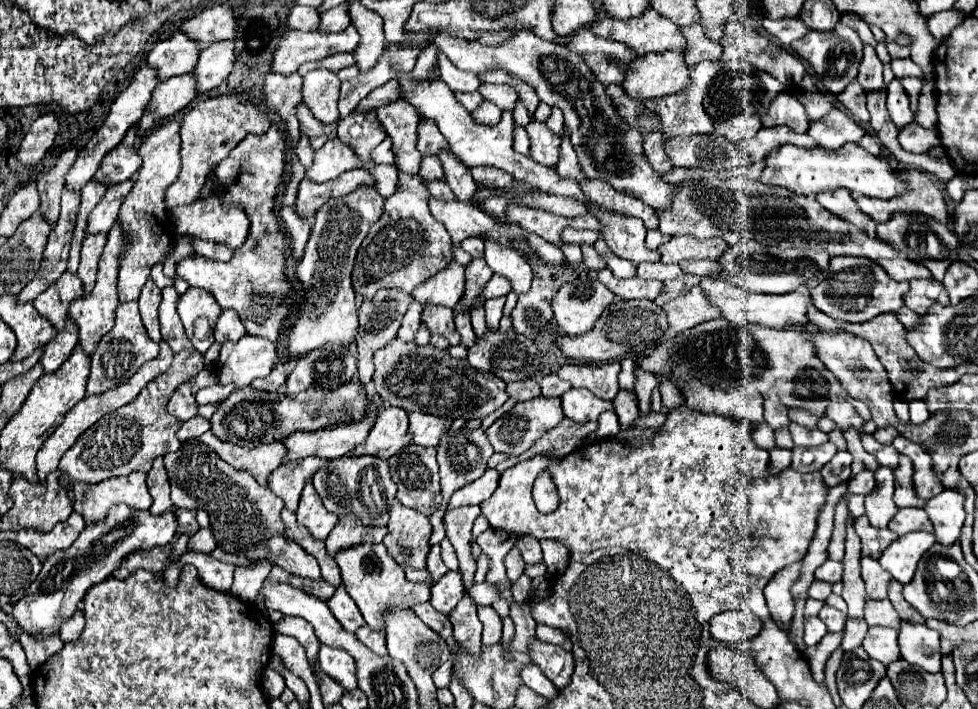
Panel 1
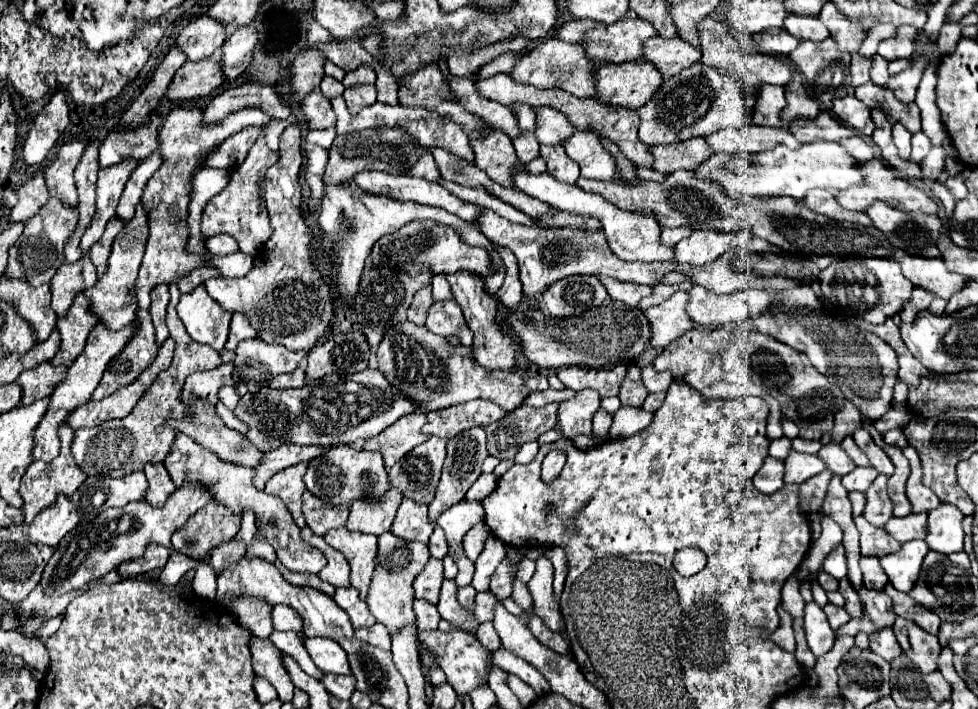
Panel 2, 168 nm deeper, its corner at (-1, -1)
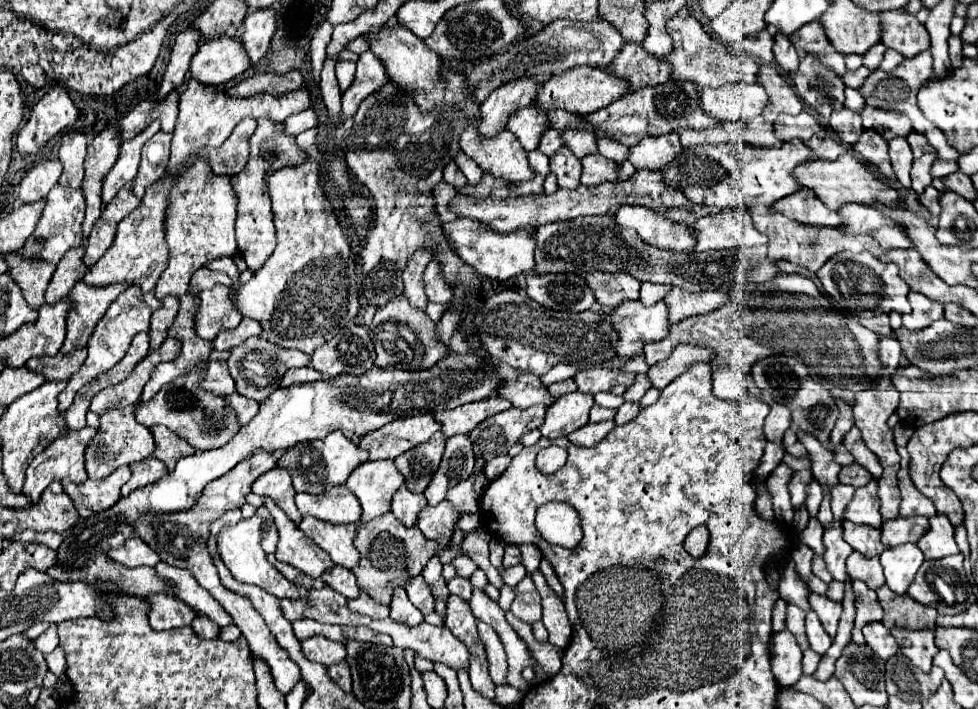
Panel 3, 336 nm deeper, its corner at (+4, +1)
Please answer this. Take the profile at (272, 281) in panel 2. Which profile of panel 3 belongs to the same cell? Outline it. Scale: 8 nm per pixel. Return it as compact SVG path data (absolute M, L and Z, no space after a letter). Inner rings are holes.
M316 128L296 136L296 144L306 150L306 162L280 168L268 176L278 244L250 282L234 290L232 298L242 316L262 324L270 342L306 354L334 338L358 314L360 286L346 234L322 192L320 168L324 154L316 136Z

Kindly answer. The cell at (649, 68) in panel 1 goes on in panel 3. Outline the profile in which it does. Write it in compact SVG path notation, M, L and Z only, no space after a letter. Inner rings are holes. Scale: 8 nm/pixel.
M578 66L578 68L562 72L560 76L552 76L550 80L546 80L544 88L538 92L536 100L548 108L562 108L562 110L586 116L586 114L592 114L594 110L606 108L608 104L612 104L618 98L624 98L628 92L630 92L628 80L618 78L616 74L610 74L610 72L600 70L600 68Z

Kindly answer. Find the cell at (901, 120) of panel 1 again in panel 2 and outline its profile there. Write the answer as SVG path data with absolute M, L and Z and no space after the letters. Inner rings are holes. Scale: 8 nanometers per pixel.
M893 124L893 142L895 142L897 150L899 150L899 156L903 160L911 160L909 158L911 156L911 132L905 126Z

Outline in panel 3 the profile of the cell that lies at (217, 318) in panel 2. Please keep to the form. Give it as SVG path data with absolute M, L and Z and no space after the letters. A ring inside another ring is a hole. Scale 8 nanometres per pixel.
M216 284L210 290L198 294L198 308L194 316L196 336L202 340L214 340L220 330L236 328L242 320L242 314L232 304L232 288Z

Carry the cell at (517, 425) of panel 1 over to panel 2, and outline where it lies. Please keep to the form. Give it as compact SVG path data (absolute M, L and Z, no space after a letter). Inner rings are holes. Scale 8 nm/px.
M547 404L543 408L521 406L503 420L497 420L485 428L487 432L487 450L491 456L513 458L517 450L529 442L537 440L539 434L557 426L557 404Z

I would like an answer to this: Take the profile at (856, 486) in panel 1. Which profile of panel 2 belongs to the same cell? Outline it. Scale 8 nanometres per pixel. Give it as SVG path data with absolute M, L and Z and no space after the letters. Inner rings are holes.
M855 468L849 474L843 476L843 486L851 492L851 490L859 490L859 492L867 492L867 488L871 486L871 482L877 478L875 468Z

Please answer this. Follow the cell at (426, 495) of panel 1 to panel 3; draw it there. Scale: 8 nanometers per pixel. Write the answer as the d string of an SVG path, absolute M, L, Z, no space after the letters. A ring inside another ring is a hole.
M436 432L428 442L408 450L406 454L400 454L394 464L398 472L406 478L406 488L410 492L424 492L430 484L432 476L438 470L442 452L444 452L446 436L442 432Z

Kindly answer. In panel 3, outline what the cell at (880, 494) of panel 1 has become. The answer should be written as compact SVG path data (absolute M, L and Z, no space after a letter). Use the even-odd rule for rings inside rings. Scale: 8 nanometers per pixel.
M872 480L870 484L856 490L850 508L846 508L846 520L858 520L858 524L870 524L874 528L882 526L880 516L880 498L878 498L878 482ZM866 520L880 520L880 522L866 522Z

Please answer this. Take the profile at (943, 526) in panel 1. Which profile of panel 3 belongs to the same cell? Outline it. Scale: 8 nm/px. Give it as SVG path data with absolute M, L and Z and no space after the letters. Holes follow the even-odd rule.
M936 514L930 518L930 530L918 540L918 548L924 552L926 560L960 554L954 542L954 526L950 524L946 514Z

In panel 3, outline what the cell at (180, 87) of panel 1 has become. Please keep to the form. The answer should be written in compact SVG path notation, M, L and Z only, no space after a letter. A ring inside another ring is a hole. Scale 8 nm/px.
M212 38L202 42L190 62L190 78L206 86L220 86L250 66L238 38Z

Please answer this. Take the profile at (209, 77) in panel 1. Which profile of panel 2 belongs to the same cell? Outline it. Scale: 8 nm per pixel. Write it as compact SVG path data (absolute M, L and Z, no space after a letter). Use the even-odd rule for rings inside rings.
M243 26L237 28L223 44L221 62L229 80L241 76L247 70L255 52L255 40L259 40L259 32L255 32L255 28L251 26Z

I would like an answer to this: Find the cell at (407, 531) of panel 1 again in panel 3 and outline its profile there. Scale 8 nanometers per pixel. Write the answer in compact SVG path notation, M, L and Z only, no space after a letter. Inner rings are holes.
M402 486L392 498L392 514L406 528L414 528L418 522L418 514L426 508L424 494L414 494L406 486Z

